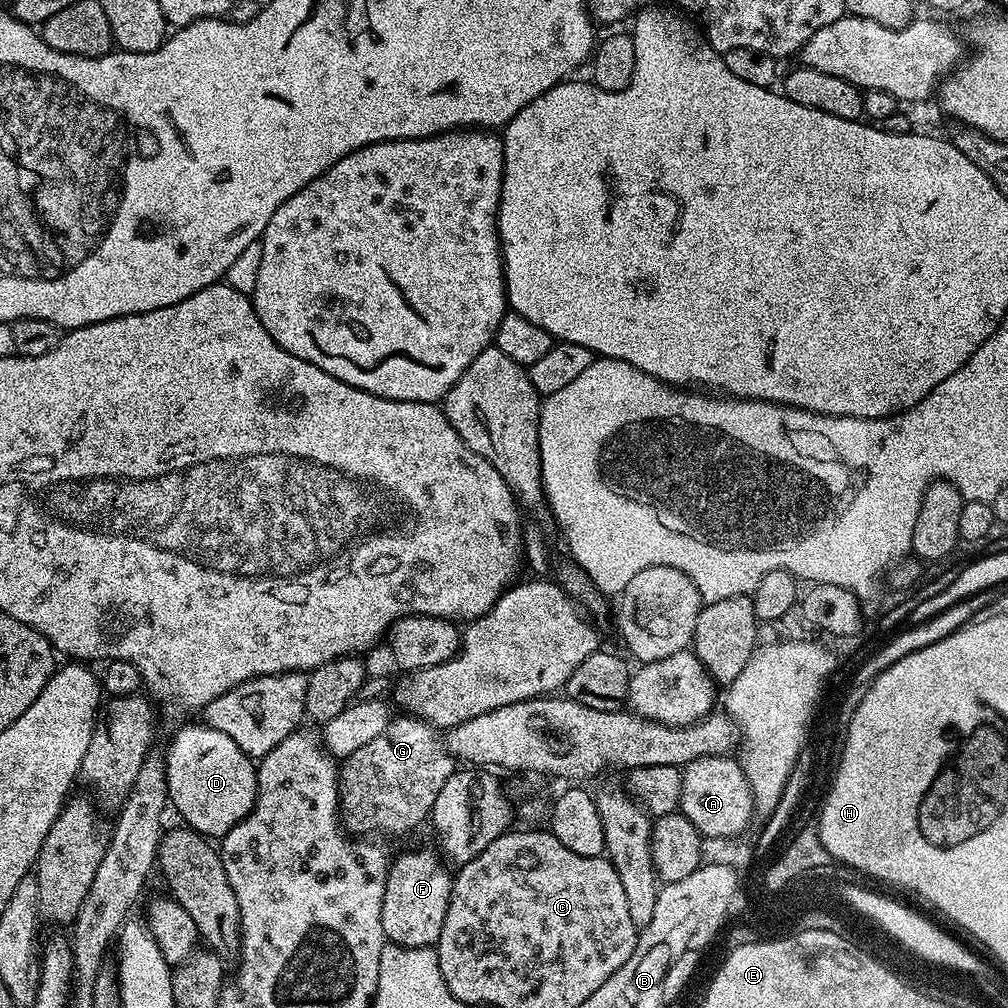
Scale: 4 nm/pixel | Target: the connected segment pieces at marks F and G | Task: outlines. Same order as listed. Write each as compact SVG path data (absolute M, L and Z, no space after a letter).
M428 848L404 852L388 865L388 877L382 894L382 930L391 943L402 948L435 945L442 934L442 922L446 922L454 876L451 871L447 872L449 869L445 861L433 852Z
M397 715L378 738L343 757L339 765L340 810L345 829L360 838L414 831L431 817L434 798L457 768L457 761L437 729L415 716Z

